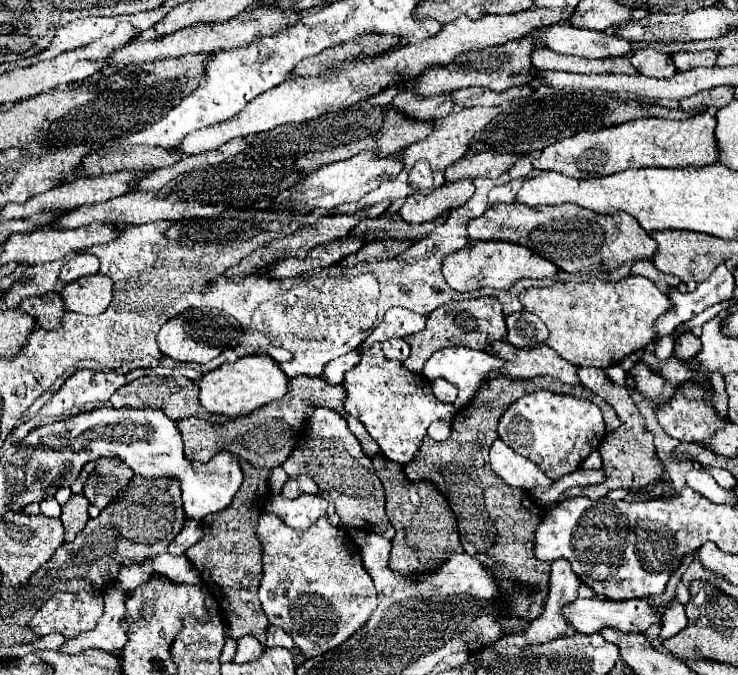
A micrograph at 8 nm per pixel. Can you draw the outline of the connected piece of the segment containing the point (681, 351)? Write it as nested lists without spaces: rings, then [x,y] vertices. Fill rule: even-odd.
[[[681,335],[677,339],[677,345],[675,345],[675,355],[681,357],[681,359],[687,359],[687,357],[693,357],[693,353],[697,353],[697,349],[701,349],[701,339],[699,337]]]

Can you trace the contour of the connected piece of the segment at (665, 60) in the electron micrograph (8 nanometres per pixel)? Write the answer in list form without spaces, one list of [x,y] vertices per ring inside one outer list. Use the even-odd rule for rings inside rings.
[[[643,47],[641,51],[635,51],[631,55],[631,63],[641,75],[667,79],[667,77],[673,77],[677,73],[677,69],[675,69],[673,61],[669,61],[669,57],[671,55],[665,55],[661,51],[651,49],[651,47]]]

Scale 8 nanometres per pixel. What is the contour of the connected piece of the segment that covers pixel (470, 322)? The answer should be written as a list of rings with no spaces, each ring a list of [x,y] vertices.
[[[495,297],[451,301],[429,313],[427,327],[423,331],[405,337],[405,341],[411,345],[411,355],[409,359],[405,359],[403,367],[411,373],[421,373],[425,361],[439,349],[445,349],[449,345],[469,345],[473,349],[487,349],[491,341],[503,339],[505,333],[505,317],[501,317],[501,303]]]

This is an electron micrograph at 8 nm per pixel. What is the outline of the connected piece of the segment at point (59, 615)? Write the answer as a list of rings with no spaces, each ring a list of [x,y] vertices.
[[[55,593],[29,621],[35,635],[49,635],[53,631],[65,637],[95,629],[103,611],[101,593]]]

